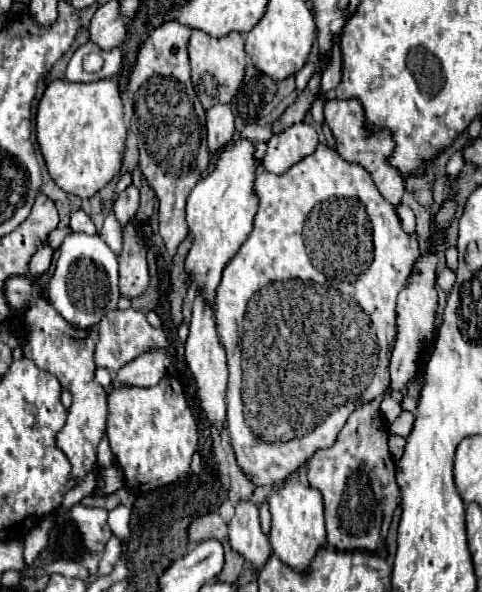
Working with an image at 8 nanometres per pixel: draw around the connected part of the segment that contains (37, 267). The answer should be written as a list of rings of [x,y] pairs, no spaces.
[[[44,244],[44,246],[34,254],[34,258],[32,258],[32,262],[30,262],[30,274],[28,274],[28,276],[30,276],[32,280],[36,280],[38,274],[42,274],[42,272],[48,270],[50,260],[52,260],[52,248],[50,248],[48,244]]]

